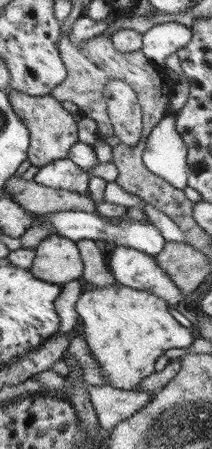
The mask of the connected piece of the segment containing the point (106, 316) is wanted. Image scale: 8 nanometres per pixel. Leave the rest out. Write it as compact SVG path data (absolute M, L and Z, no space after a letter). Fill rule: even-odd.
M114 285L97 288L87 287L85 291L80 295L80 298L76 301L75 309L78 311L80 318L82 318L84 322L82 324L82 328L84 328L84 342L86 342L89 346L93 357L97 360L97 364L101 366L101 373L105 376L105 384L108 384L114 388L119 388L127 391L140 391L141 388L139 387L139 382L143 378L146 378L147 376L150 376L155 372L154 363L156 362L156 360L158 360L158 358L160 358L160 356L164 355L164 352L166 352L166 350L170 350L170 348L186 348L195 341L191 329L182 326L172 316L172 313L170 312L169 302L166 302L164 299L156 296L152 291L136 290L124 285Z

